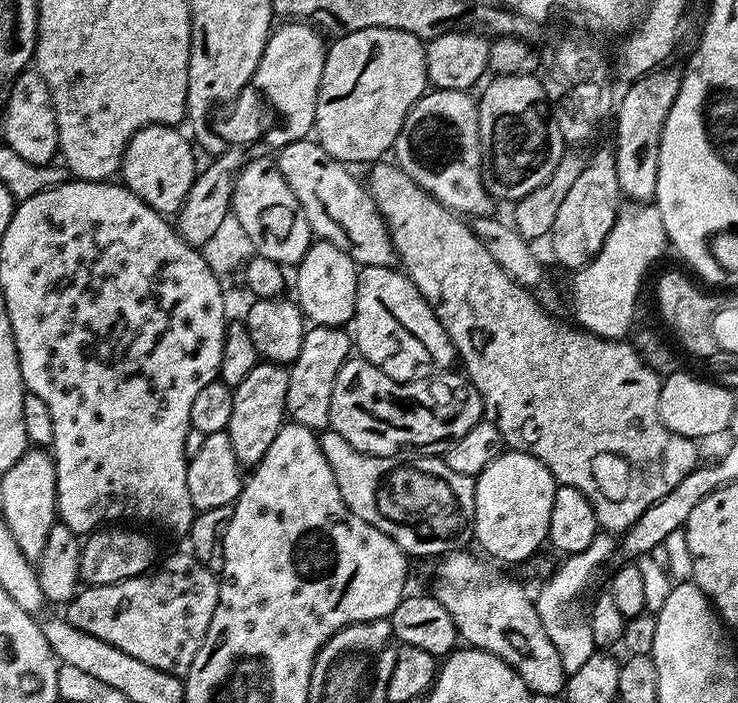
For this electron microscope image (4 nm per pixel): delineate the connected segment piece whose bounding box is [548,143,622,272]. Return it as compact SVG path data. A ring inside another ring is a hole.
M608 143L598 147L592 156L589 155L554 218L548 242L559 264L570 269L570 272L589 265L613 228L621 206L615 147Z

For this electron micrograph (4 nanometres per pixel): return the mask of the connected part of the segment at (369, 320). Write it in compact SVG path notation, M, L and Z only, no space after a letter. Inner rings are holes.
M370 266L361 267L356 277L356 313L352 316L350 328L354 333L354 348L359 355L378 366L382 374L398 382L427 380L430 376L438 376L441 372L449 371L457 363L456 347L452 345L448 330L442 326L442 322L438 322L434 310L407 274L395 267Z

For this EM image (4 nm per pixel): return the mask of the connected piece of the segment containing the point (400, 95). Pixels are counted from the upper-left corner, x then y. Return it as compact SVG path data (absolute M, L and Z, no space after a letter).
M371 28L370 30L358 30L357 32L345 32L343 36L333 39L327 45L324 54L324 69L320 79L320 89L318 90L318 102L316 103L316 122L314 129L315 139L335 160L342 160L349 166L356 164L371 165L373 162L380 162L385 159L384 156L393 151L396 146L396 139L402 130L402 122L406 122L406 114L416 103L422 99L425 92L429 91L430 83L427 76L427 54L425 52L425 41L420 40L414 34L406 30L390 30L389 28Z

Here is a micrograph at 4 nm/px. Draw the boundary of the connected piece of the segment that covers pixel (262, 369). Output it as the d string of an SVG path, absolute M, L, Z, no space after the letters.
M261 362L254 366L254 370L250 370L250 374L246 374L243 382L238 382L238 386L232 389L234 410L230 410L230 422L226 431L230 438L230 446L234 446L234 454L241 466L254 466L258 463L266 454L266 450L270 450L270 442L274 442L274 438L278 438L278 430L286 423L288 410L286 390L289 386L290 378L288 377L288 368L285 365Z

